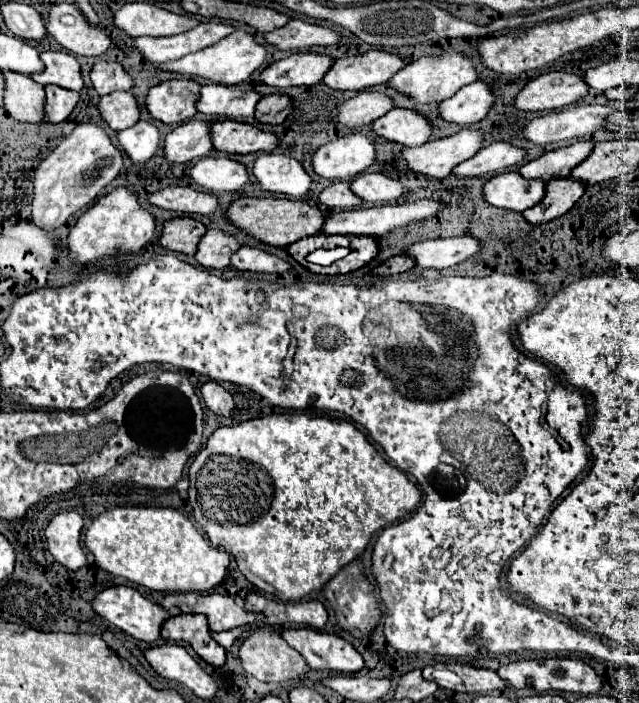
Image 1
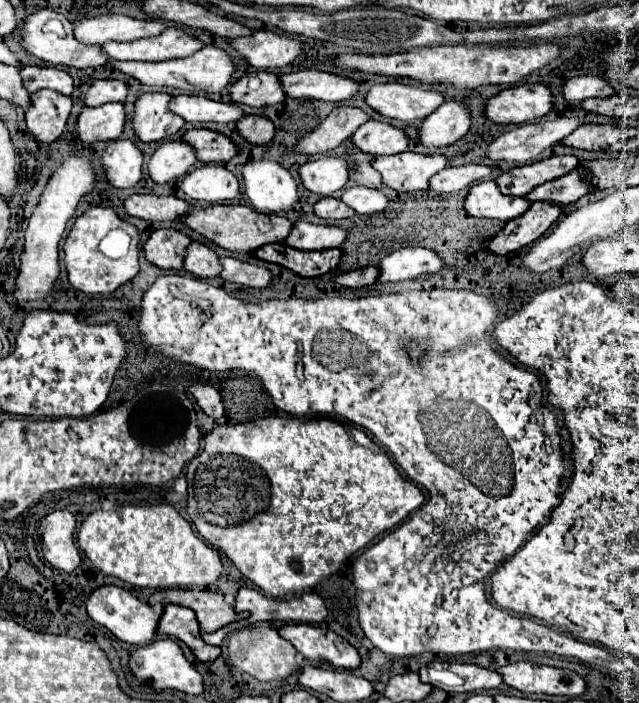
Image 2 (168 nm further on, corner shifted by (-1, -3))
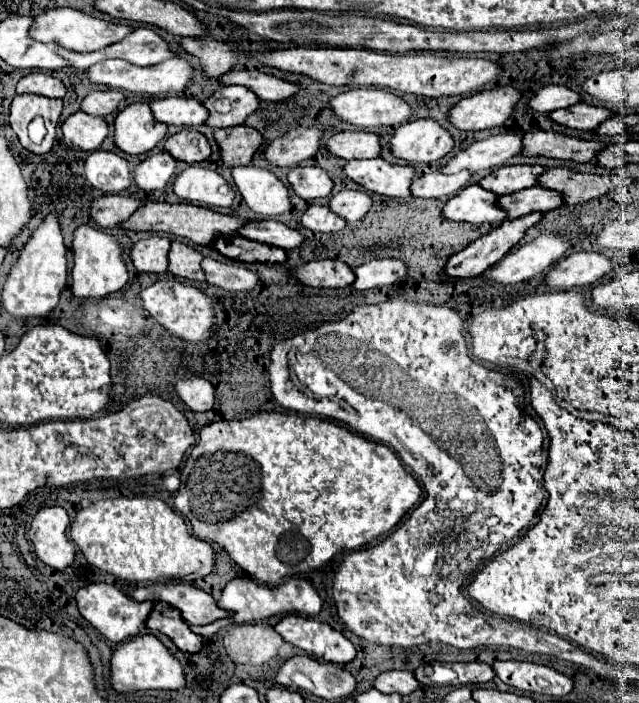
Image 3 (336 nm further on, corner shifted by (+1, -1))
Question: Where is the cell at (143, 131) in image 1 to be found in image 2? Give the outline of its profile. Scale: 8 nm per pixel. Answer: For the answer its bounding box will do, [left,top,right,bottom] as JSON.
[100,139,142,189]

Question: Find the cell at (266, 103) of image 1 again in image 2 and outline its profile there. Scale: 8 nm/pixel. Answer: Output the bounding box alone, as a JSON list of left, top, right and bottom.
[236,115,274,145]

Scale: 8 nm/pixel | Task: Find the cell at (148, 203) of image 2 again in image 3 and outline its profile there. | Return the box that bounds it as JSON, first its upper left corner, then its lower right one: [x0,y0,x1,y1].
[92,195,144,227]

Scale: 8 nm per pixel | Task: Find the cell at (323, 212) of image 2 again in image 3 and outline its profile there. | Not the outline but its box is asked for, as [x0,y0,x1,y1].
[302,205,346,233]

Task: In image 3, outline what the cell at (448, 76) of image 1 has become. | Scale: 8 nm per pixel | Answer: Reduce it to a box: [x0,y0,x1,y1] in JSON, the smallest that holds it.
[330,87,412,129]

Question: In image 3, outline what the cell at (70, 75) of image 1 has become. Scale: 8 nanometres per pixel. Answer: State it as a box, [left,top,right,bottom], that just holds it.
[16,73,66,97]

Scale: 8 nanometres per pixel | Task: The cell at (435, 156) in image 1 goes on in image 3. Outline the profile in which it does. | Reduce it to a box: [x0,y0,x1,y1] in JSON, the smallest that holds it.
[344,157,418,197]

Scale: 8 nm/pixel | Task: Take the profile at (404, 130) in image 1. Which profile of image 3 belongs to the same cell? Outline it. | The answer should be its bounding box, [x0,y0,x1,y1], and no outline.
[326,131,380,159]

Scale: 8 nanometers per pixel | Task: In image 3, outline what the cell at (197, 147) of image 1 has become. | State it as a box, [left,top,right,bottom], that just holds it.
[134,151,178,191]

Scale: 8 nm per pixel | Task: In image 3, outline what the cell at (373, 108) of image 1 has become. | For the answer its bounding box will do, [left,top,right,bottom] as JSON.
[266,127,324,167]

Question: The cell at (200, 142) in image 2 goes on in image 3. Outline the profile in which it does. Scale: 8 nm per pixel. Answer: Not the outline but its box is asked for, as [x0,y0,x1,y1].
[166,129,212,163]

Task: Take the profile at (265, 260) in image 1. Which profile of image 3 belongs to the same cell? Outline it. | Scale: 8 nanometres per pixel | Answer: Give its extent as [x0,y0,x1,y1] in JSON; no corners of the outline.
[202,257,258,291]

